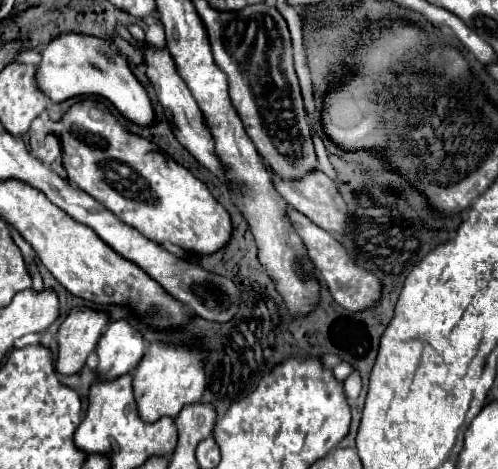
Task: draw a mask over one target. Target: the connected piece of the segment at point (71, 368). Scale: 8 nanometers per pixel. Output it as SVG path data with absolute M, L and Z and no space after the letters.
M74 308L58 330L56 370L60 374L76 374L86 364L88 354L96 348L110 322L108 312Z

